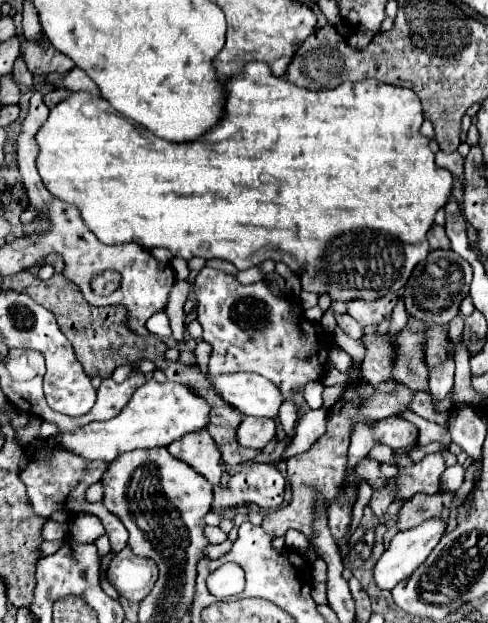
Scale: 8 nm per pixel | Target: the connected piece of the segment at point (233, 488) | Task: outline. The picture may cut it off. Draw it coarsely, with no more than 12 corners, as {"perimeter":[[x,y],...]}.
{"perimeter":[[249,461],[227,487],[213,485],[213,511],[251,503],[277,509],[285,477]]}

